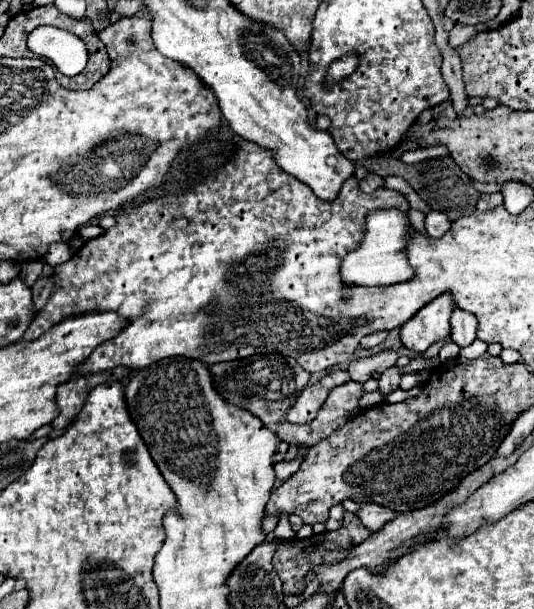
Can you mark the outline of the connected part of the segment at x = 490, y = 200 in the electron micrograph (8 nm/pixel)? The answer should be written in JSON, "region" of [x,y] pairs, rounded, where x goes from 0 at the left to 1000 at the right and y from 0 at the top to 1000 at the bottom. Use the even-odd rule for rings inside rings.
{"region":[[[918,317],[918,320],[903,320],[899,327],[895,327],[895,346],[910,346],[914,340],[921,343],[921,340],[929,340],[929,337],[936,337],[940,333],[940,320],[936,317]]]}

